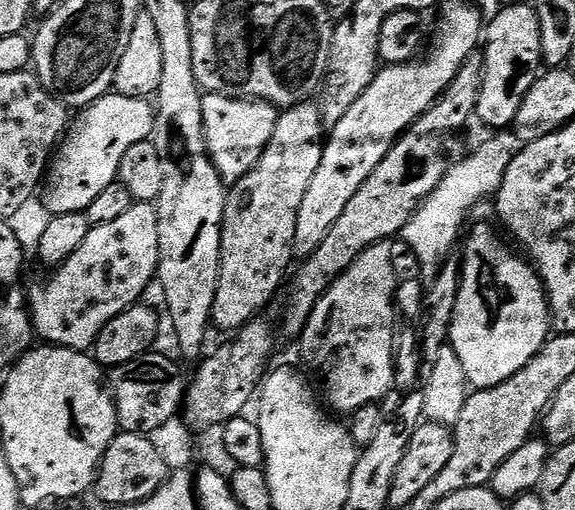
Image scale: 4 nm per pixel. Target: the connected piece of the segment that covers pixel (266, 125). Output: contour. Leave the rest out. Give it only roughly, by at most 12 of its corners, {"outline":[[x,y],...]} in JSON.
{"outline":[[201,96],[205,144],[226,184],[271,141],[278,108]]}

